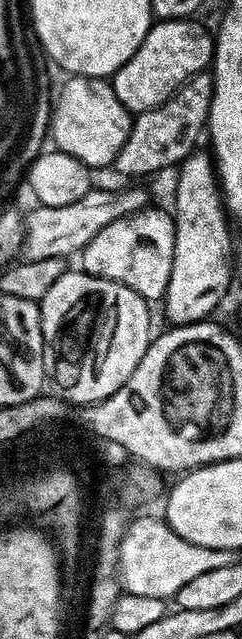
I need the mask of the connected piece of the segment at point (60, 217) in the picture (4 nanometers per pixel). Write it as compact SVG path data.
M94 187L79 202L71 202L71 206L34 207L34 212L23 220L24 259L69 258L72 252L74 255L86 248L103 226L133 212L140 212L149 203L148 194L141 188L117 188L108 192L105 188Z

